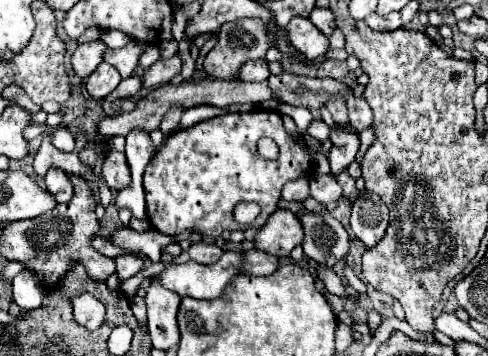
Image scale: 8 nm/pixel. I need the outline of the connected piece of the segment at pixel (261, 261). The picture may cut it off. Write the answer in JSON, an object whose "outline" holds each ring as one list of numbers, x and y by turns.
{"outline":[[248,250,244,252,244,264,240,266,242,274,252,274,252,276,270,276,280,264,280,258,262,252,262,250]]}

